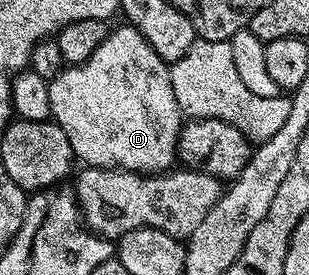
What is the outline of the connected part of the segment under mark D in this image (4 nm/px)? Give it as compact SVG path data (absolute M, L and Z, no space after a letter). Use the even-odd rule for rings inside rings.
M120 23L117 29L115 26L82 64L61 69L57 77L48 81L48 87L51 120L66 131L73 154L79 160L81 157L85 166L159 173L177 164L182 114L171 86L170 65L132 25Z

